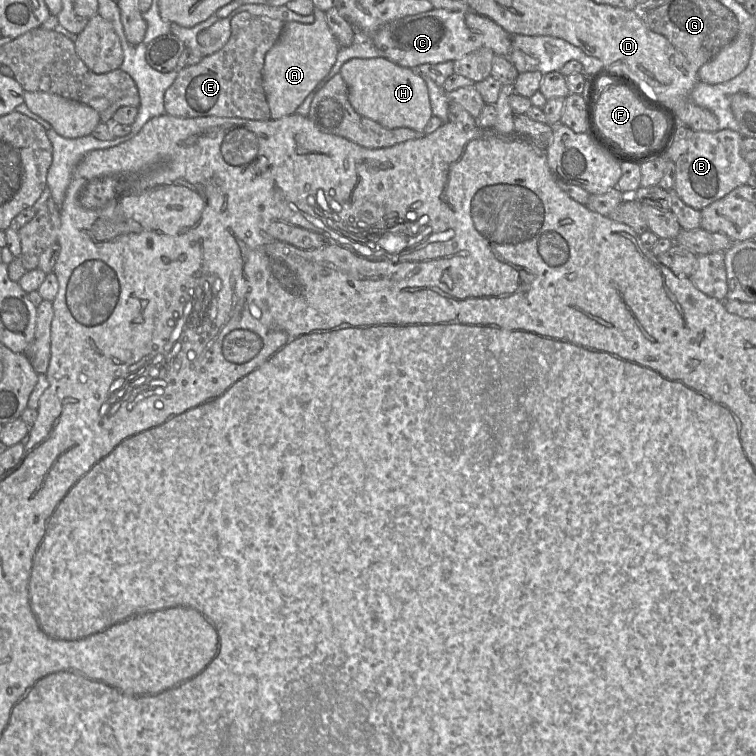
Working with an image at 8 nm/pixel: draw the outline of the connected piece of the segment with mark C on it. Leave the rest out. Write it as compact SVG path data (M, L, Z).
M436 8L392 21L381 27L370 40L383 57L406 68L456 61L481 48L491 49L496 56L508 57L512 45L512 35L486 16L474 11Z

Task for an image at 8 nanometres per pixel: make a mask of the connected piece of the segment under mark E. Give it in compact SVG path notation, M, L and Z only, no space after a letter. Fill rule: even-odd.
M240 12L231 19L231 35L217 52L197 64L179 69L178 76L164 93L165 113L181 118L204 116L270 119L270 108L262 85L266 53L274 46L285 22Z

